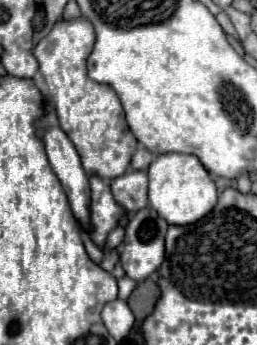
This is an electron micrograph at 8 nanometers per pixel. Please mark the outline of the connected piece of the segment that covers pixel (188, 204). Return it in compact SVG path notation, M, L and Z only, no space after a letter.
M168 152L156 156L156 160L148 168L148 178L150 178L150 186L148 186L150 206L168 224L176 224L176 226L194 224L196 220L206 216L218 200L218 190L214 186L214 180L210 178L210 172L202 166L202 162L194 154Z

